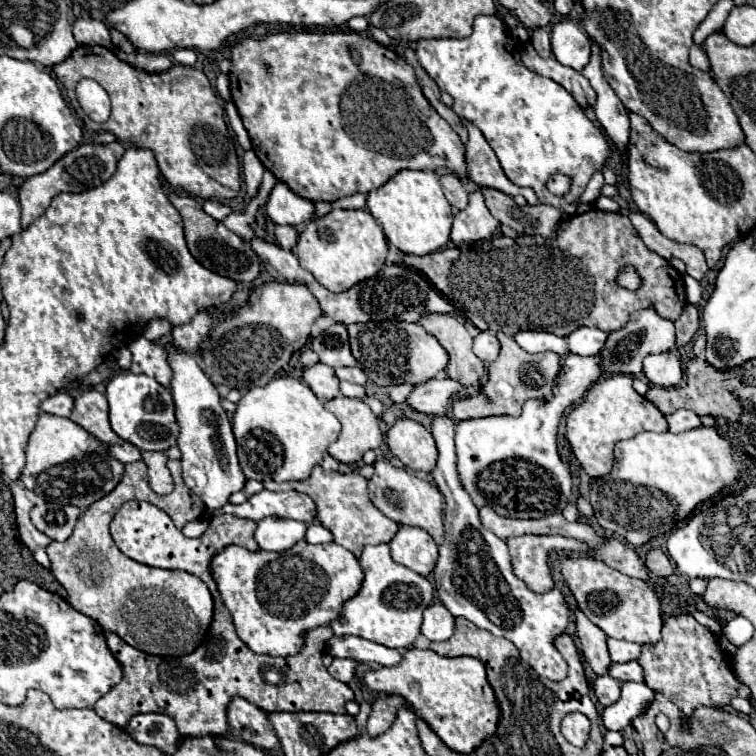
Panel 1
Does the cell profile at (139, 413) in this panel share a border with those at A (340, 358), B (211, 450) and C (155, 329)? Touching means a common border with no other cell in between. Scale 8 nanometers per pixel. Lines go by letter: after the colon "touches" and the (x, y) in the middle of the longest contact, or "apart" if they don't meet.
A: apart
B: touches (175, 415)
C: apart

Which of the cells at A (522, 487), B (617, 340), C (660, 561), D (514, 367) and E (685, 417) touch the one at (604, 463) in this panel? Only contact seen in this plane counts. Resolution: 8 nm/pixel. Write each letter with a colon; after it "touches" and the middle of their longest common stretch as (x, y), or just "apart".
A: touches (582, 396)
B: touches (617, 373)
C: apart
D: apart
E: touches (667, 423)

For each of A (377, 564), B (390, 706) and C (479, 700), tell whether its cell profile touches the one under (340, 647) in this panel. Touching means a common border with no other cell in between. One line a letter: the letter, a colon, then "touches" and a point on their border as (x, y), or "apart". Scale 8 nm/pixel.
A: touches (368, 640)
B: apart
C: touches (394, 664)

